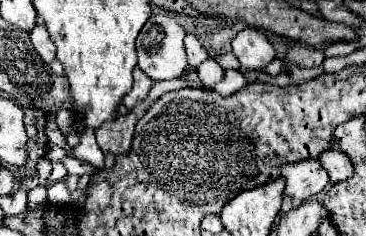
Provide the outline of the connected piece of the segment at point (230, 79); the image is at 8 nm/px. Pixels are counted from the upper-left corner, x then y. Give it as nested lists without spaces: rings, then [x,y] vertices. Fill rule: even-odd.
[[[227,71],[225,79],[219,81],[213,87],[213,91],[219,93],[219,95],[223,95],[223,97],[229,97],[229,95],[233,95],[235,91],[239,91],[245,85],[247,85],[247,79],[243,77],[243,73],[239,73],[239,71]]]

